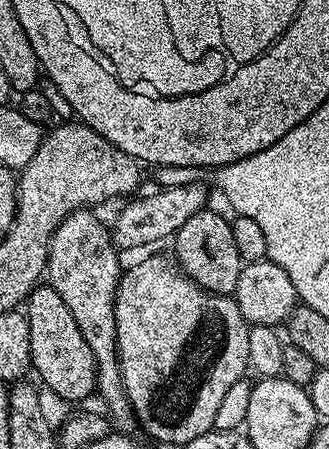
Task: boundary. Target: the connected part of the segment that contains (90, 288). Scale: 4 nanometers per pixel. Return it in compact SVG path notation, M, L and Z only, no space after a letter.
M91 209L73 212L57 229L51 238L47 254L46 282L65 301L69 313L81 328L85 345L93 351L95 358L95 389L98 398L103 398L106 414L119 423L132 422L131 402L127 399L125 385L119 368L117 349L117 321L115 320L115 294L119 288L121 266L120 252L111 240L108 224L103 224Z

